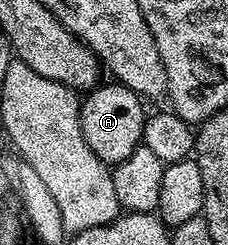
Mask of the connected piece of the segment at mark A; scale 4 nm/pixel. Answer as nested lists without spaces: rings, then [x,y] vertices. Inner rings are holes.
[[[118,81],[98,85],[84,96],[81,103],[81,128],[87,145],[104,163],[116,165],[131,157],[142,142],[147,111],[141,108],[142,96]]]

